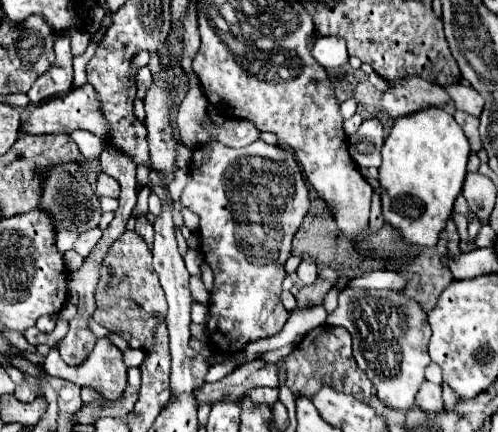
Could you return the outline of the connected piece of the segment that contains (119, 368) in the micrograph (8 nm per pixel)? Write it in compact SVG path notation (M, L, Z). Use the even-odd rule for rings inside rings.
M109 337L97 339L95 349L89 353L89 357L77 365L77 367L69 367L60 357L59 351L51 348L45 355L45 361L42 364L47 375L51 377L59 377L59 379L67 379L79 387L93 387L97 389L103 397L107 397L109 401L119 399L119 395L123 395L125 391L125 383L127 383L127 365L123 363L123 353L113 345L113 341Z

